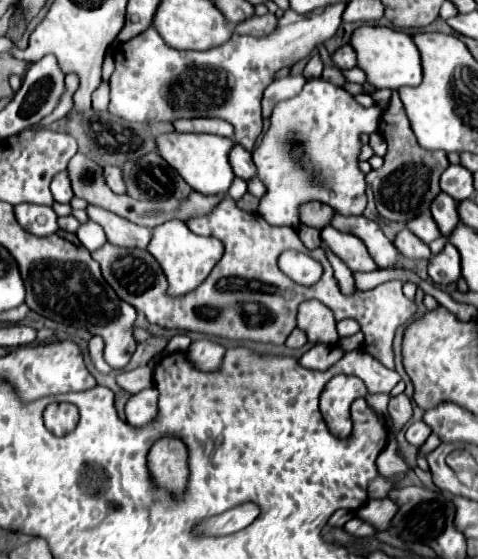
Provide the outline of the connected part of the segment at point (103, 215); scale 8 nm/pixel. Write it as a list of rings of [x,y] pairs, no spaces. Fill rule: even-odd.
[[[87,205],[87,215],[91,221],[99,223],[107,235],[107,241],[111,241],[113,245],[123,245],[123,247],[139,247],[145,249],[149,239],[151,239],[151,231],[147,227],[135,225],[111,211],[105,211],[101,207],[95,205]]]

